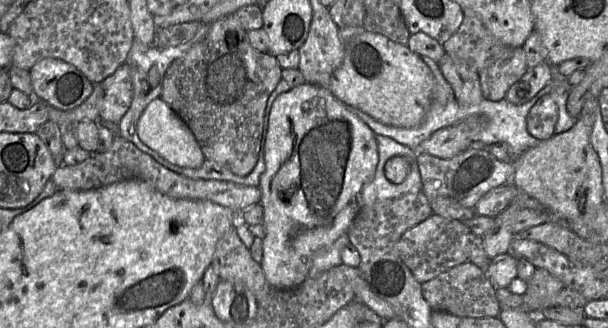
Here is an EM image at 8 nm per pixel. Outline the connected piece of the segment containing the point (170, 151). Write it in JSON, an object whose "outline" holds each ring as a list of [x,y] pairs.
{"outline":[[[160,97],[154,99],[143,111],[137,133],[145,145],[179,167],[199,168],[206,160],[193,132]]]}

